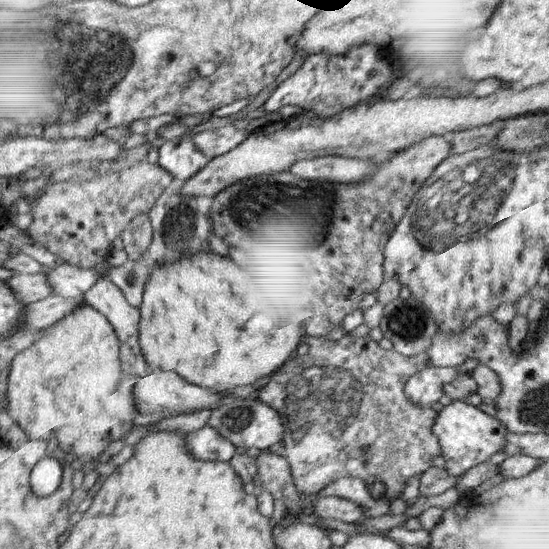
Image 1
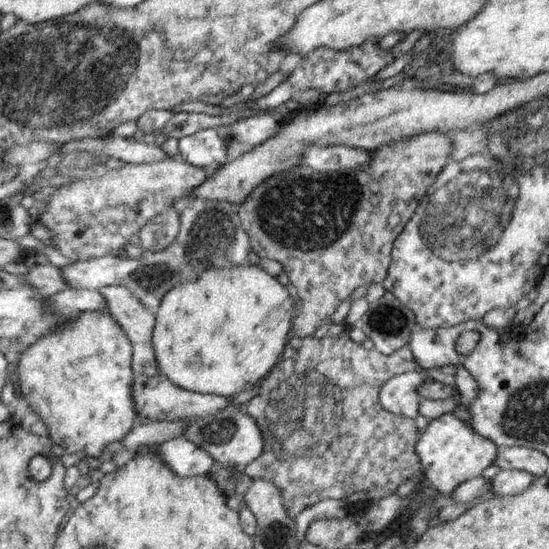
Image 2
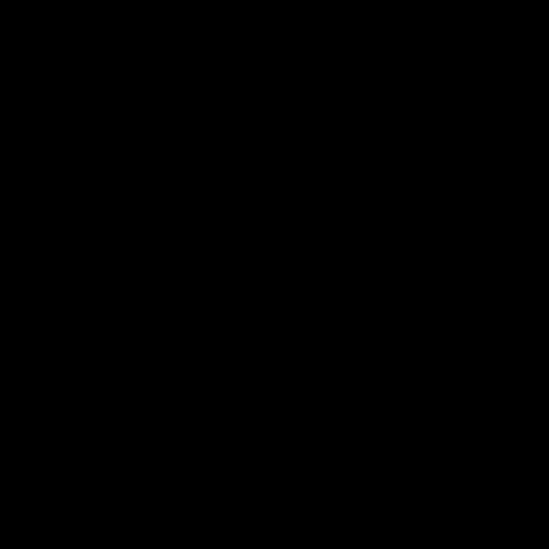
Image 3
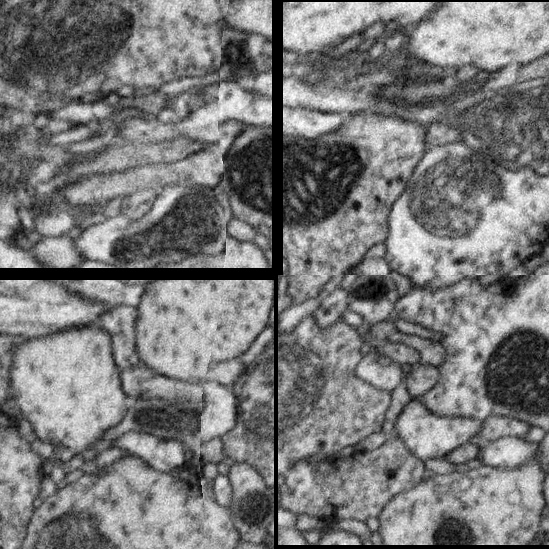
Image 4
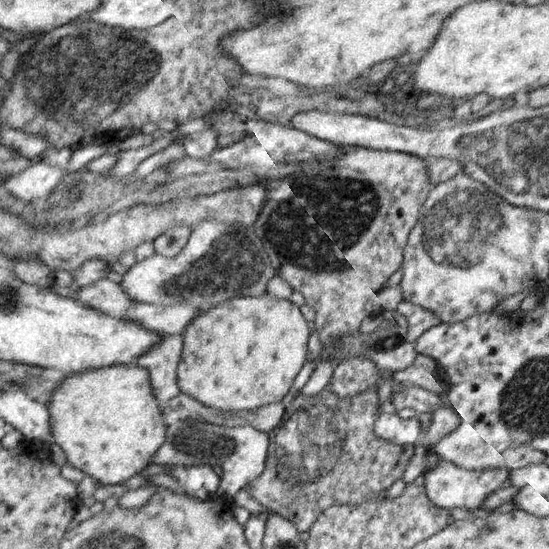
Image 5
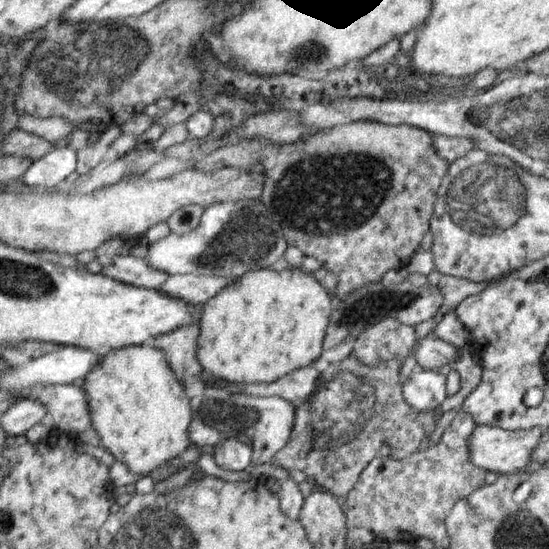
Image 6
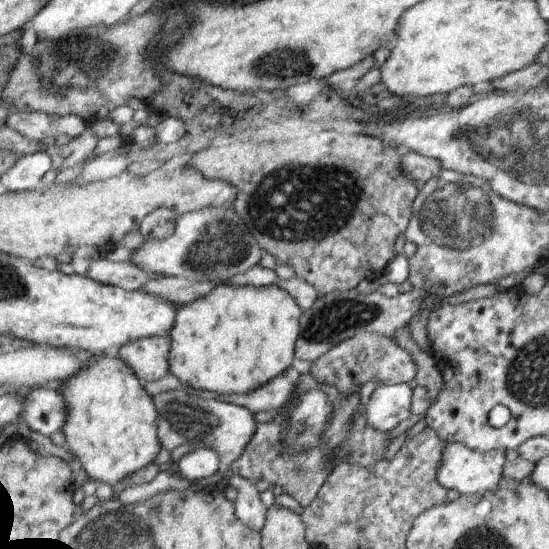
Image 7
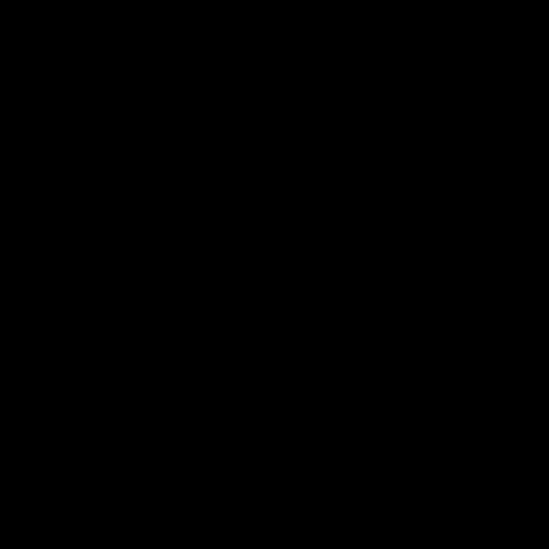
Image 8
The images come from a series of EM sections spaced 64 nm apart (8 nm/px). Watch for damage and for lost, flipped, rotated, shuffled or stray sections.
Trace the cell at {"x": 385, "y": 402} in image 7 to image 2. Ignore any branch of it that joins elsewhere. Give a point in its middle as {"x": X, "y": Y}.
{"x": 401, "y": 397}

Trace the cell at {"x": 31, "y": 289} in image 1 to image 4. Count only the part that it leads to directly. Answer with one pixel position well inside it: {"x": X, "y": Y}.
{"x": 58, "y": 253}

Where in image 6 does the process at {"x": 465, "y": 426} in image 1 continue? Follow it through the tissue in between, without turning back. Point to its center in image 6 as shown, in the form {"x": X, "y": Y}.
{"x": 494, "y": 449}

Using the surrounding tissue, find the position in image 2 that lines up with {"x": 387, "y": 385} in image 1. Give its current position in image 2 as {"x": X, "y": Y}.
{"x": 367, "y": 391}

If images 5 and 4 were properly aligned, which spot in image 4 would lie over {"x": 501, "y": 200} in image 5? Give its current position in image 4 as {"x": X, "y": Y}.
{"x": 495, "y": 171}

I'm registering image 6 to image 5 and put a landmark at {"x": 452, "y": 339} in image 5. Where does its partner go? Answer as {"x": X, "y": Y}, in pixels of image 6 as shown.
{"x": 486, "y": 308}

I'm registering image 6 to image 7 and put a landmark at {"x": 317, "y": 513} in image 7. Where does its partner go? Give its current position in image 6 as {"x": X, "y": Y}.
{"x": 356, "y": 501}

